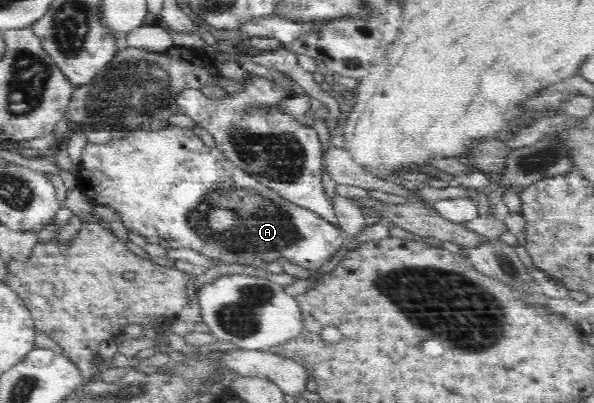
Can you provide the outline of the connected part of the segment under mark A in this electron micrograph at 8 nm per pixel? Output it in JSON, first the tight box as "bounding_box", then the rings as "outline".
{"bounding_box":[76,127,344,273],"outline":[[[167,127],[167,129],[151,131],[151,133],[145,133],[145,131],[137,129],[137,131],[129,133],[125,139],[111,141],[109,145],[87,145],[87,149],[83,153],[83,159],[81,159],[81,171],[76,174],[76,178],[77,189],[87,195],[87,199],[95,199],[97,205],[109,205],[109,207],[117,209],[127,230],[133,229],[133,231],[141,233],[148,243],[157,243],[157,245],[163,245],[163,247],[169,247],[169,249],[188,248],[201,253],[201,255],[205,255],[205,257],[209,257],[209,259],[217,259],[217,261],[223,261],[223,263],[243,263],[243,265],[251,265],[264,269],[265,263],[275,263],[283,260],[283,262],[297,264],[302,268],[307,268],[317,273],[321,265],[325,261],[329,261],[329,257],[335,251],[339,251],[339,247],[343,245],[344,234],[338,227],[329,224],[310,209],[299,207],[299,205],[295,205],[284,197],[279,196],[271,188],[261,184],[255,177],[249,175],[245,170],[234,166],[223,155],[221,150],[205,145],[199,136],[195,135],[193,131],[187,131],[187,128]]]}

